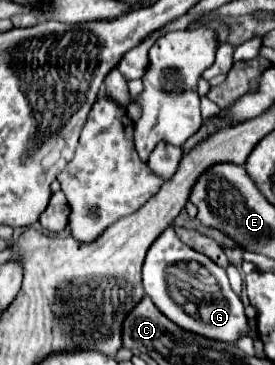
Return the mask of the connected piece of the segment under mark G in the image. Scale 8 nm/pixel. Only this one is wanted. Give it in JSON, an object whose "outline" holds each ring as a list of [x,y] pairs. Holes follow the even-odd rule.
{"outline":[[[173,225],[167,227],[163,235],[157,237],[157,243],[153,243],[153,247],[149,247],[147,251],[143,263],[143,287],[145,293],[153,299],[155,307],[185,331],[195,331],[195,335],[205,335],[207,339],[217,339],[221,343],[233,343],[233,345],[243,335],[251,337],[251,325],[243,313],[243,303],[229,287],[227,273],[221,267],[217,267],[211,259],[179,241],[177,235],[173,233]],[[183,263],[193,263],[193,267],[183,267]],[[175,287],[207,287],[207,289],[203,299],[193,297],[189,305],[181,307],[179,303],[175,303]]]}

